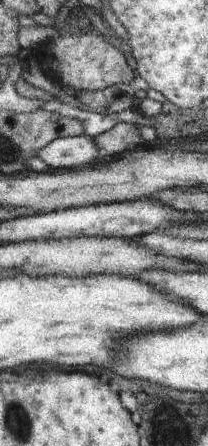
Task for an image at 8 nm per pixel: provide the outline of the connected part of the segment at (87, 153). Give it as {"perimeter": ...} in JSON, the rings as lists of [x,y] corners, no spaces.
{"perimeter":[[[84,134],[55,139],[43,147],[37,156],[52,170],[58,171],[73,171],[98,163],[97,147],[92,139]]]}

